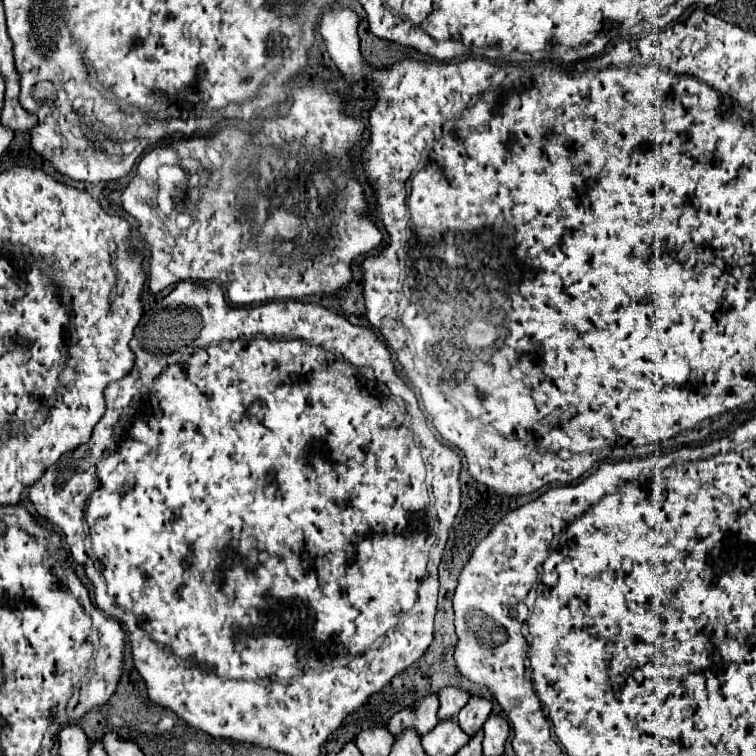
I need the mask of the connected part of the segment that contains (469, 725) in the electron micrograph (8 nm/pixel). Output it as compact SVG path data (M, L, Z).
M470 696L468 704L458 714L458 724L466 734L476 734L492 712L492 702L484 696Z

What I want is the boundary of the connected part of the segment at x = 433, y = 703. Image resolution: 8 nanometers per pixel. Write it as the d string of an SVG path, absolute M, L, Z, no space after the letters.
M428 694L424 698L414 700L412 706L406 706L398 714L394 714L388 722L388 730L394 736L406 728L416 728L418 734L426 734L436 724L438 724L438 696Z

